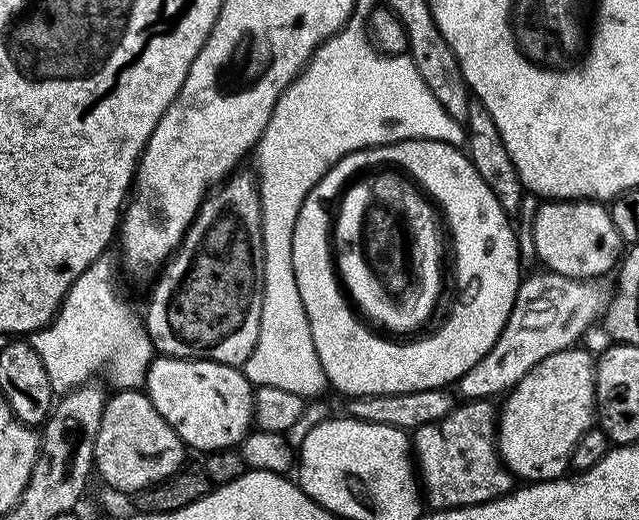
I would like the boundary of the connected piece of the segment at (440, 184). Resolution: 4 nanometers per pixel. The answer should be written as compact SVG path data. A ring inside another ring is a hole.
M400 140L397 144L383 144L372 148L362 148L360 152L351 152L309 191L295 222L295 238L293 239L293 261L295 262L295 282L299 282L299 298L303 298L303 310L307 314L307 322L311 326L311 338L315 342L315 354L319 354L319 362L325 371L325 378L330 389L342 392L345 398L370 396L371 394L403 394L418 392L432 388L445 388L452 385L499 338L503 326L513 309L517 291L523 279L521 272L521 256L517 253L517 236L509 225L510 217L499 206L495 194L487 190L487 182L479 178L479 170L469 160L468 155L458 145L444 144L438 140ZM373 160L401 160L401 164L409 164L437 196L441 196L441 204L449 208L449 220L453 220L453 232L457 232L457 252L461 252L461 308L457 308L457 316L453 316L453 324L437 336L437 340L429 340L429 344L413 344L413 348L389 348L389 344L381 344L381 340L373 340L373 336L365 336L357 324L353 324L353 316L345 312L345 304L341 304L341 296L337 296L337 288L333 288L333 276L329 276L329 260L325 260L325 204L329 204L329 196L337 192L337 184L353 172L353 168L361 168L361 164L373 164Z

